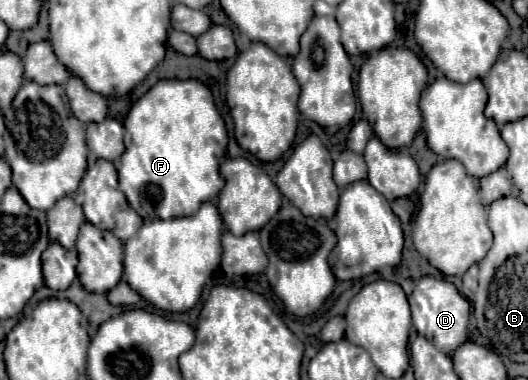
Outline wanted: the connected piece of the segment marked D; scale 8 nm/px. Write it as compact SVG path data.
M434 276L420 278L410 296L410 308L412 308L412 324L418 330L418 334L426 336L436 348L440 348L448 356L454 354L454 350L466 342L470 304L456 290L456 286L452 282L448 282L444 278L434 278Z

